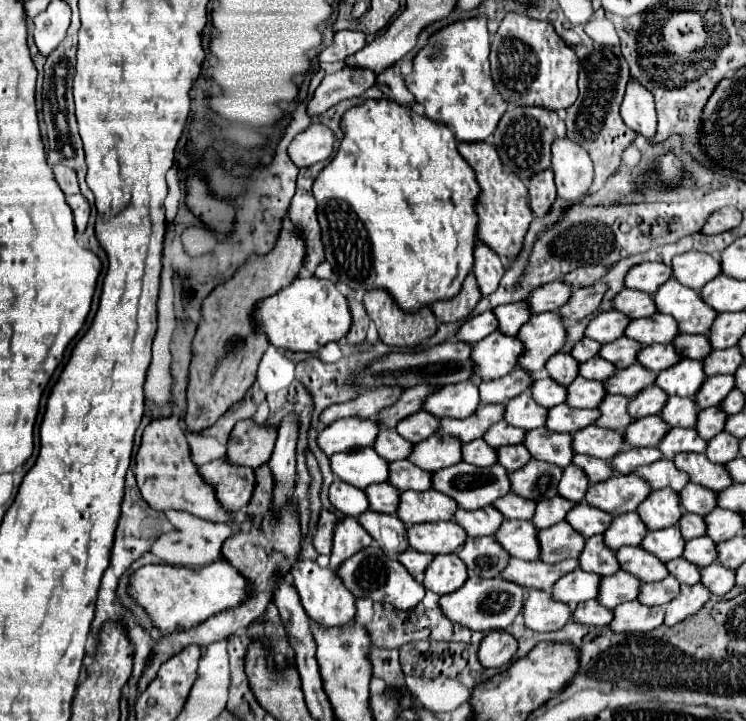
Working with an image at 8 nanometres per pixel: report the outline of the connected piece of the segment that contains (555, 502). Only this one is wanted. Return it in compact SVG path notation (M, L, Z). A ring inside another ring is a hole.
M553 497L553 499L547 499L547 501L541 501L537 505L537 511L535 511L535 517L533 517L533 523L537 529L545 529L545 527L551 527L559 521L563 521L567 517L567 513L575 507L577 503L569 501L569 499L563 499L563 497Z

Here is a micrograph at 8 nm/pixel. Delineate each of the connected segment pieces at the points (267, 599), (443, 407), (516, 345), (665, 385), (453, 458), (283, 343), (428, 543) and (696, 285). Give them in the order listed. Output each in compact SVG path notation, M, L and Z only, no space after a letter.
M263 463L259 469L255 469L255 475L257 475L257 487L255 487L253 499L249 503L249 511L247 511L249 519L253 521L251 531L249 533L237 531L233 537L229 537L225 541L225 549L223 549L223 557L237 571L241 571L247 579L251 579L251 587L253 587L251 597L241 607L237 607L235 611L223 611L221 615L213 615L205 623L201 623L199 627L193 627L189 631L175 631L175 633L163 635L157 641L157 645L153 647L147 669L139 677L139 683L137 683L139 691L145 691L145 687L155 679L161 663L165 663L169 657L173 657L175 653L179 653L187 645L205 647L213 641L223 641L223 639L239 633L241 629L249 627L259 615L265 613L265 607L271 603L273 591L277 589L279 579L285 577L289 573L289 569L293 567L293 563L297 561L299 551L301 551L301 525L299 525L297 505L289 497L287 503L281 507L281 513L273 513L271 505L273 505L273 483L275 483L275 479L273 479L273 473L269 469L269 463Z
M473 381L469 383L455 383L455 385L445 385L429 399L425 401L425 411L439 415L439 417L455 417L455 419L465 419L477 411L481 405L479 389Z
M495 331L493 335L479 341L473 349L473 359L477 359L479 369L477 377L489 381L511 373L519 365L523 351L525 345L519 337L509 337L501 331Z
M681 359L681 363L661 371L657 375L657 385L667 395L679 395L679 397L695 397L701 385L705 383L707 375L703 369L703 363L697 363L693 359Z
M431 435L413 447L409 461L425 471L439 471L451 467L453 463L461 463L461 439L449 435Z
M295 279L291 285L281 289L281 293L267 297L259 303L255 311L257 329L267 333L275 347L285 347L291 351L313 353L331 341L341 341L353 323L351 311L347 307L347 297L329 279Z
M455 521L419 523L407 529L407 539L413 549L421 553L439 555L439 553L457 553L465 543L467 533Z
M689 251L673 259L673 277L677 277L679 283L697 291L701 291L705 283L713 281L719 273L721 273L721 261L717 261L709 253Z

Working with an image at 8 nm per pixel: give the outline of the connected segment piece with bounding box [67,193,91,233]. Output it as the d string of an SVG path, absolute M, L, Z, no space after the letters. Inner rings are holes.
M79 193L79 195L71 195L71 197L67 197L67 203L69 203L69 207L71 207L71 211L73 211L73 217L75 217L75 227L77 227L77 231L79 233L83 233L85 231L85 227L87 227L87 219L89 219L89 203L87 203L87 199Z

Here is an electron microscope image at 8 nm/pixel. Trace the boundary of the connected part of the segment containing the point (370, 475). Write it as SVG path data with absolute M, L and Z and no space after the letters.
M373 447L331 455L331 469L341 481L355 481L355 487L359 489L389 479L389 461L377 455Z

